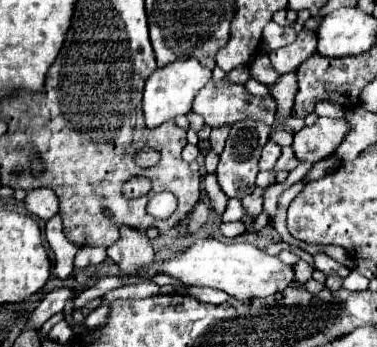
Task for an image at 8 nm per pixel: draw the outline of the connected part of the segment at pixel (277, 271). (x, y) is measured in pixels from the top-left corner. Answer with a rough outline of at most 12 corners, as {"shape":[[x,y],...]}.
{"shape":[[201,238],[159,264],[185,286],[271,296],[293,268],[253,244]]}

